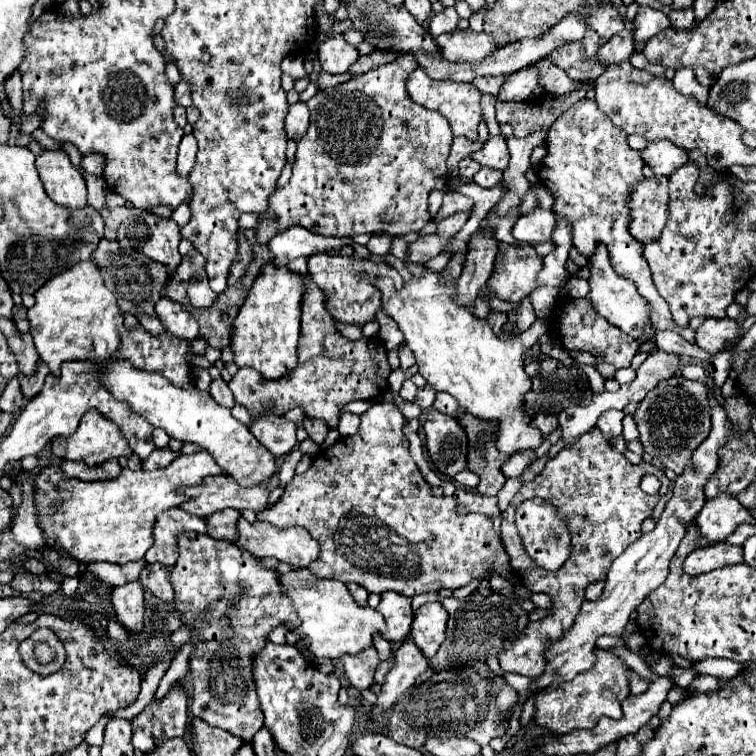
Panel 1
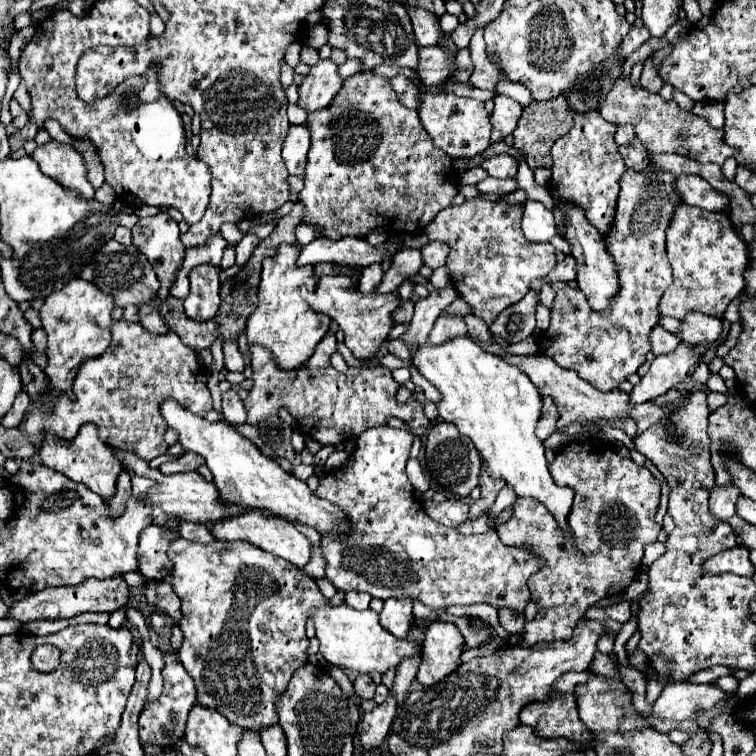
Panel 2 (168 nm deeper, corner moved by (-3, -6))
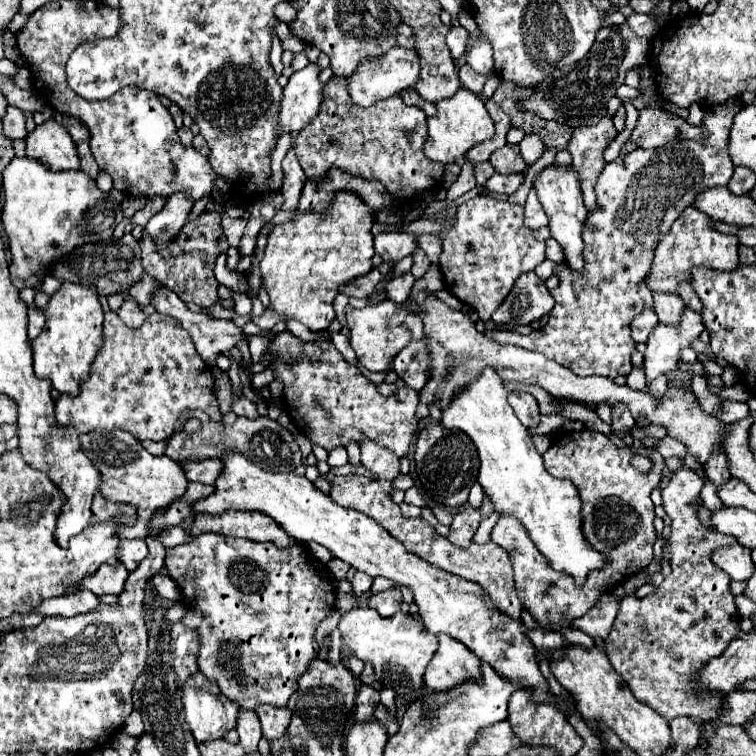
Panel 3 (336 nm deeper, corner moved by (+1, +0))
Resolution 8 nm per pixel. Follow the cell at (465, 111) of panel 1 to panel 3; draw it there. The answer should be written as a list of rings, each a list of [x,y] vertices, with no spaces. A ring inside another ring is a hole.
[[[459,89],[453,97],[437,103],[439,115],[435,119],[427,119],[429,135],[423,145],[423,155],[431,161],[439,161],[443,165],[461,159],[473,145],[493,137],[493,119],[489,117],[485,103],[479,95],[469,93],[467,89]]]

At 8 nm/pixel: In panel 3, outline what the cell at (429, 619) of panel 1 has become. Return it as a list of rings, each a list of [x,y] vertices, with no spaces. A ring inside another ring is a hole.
[[[439,635],[439,649],[423,679],[427,687],[449,693],[463,681],[481,681],[481,663],[463,643],[453,637]]]

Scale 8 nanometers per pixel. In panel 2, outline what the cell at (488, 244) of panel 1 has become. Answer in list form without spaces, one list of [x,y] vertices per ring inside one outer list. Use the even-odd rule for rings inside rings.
[[[439,315],[429,335],[431,335],[431,343],[443,343],[447,339],[453,339],[455,335],[465,335],[465,333],[467,333],[467,325],[463,321],[463,315]]]

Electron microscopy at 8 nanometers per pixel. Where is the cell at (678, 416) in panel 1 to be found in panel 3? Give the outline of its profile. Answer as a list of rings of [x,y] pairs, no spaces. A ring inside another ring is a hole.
[[[683,467],[671,477],[671,483],[661,489],[663,507],[673,521],[671,539],[667,541],[667,549],[673,555],[673,571],[655,595],[635,601],[623,599],[605,639],[605,653],[613,669],[627,681],[639,701],[647,703],[667,721],[681,715],[713,721],[723,713],[725,697],[701,685],[693,685],[693,677],[709,659],[719,657],[741,631],[739,615],[735,615],[735,597],[729,589],[731,577],[711,561],[713,551],[735,543],[735,537],[709,531],[701,525],[695,503],[701,487],[703,481],[699,475]]]

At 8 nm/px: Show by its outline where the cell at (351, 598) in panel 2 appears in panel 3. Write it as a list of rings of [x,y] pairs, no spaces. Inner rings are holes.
[[[355,573],[355,579],[351,581],[353,583],[353,593],[355,595],[363,595],[371,589],[371,583],[373,583],[373,577],[367,577],[365,573]]]

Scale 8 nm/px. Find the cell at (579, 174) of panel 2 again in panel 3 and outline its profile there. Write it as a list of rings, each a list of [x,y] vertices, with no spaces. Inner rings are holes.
[[[603,117],[597,125],[583,125],[573,131],[567,151],[573,157],[573,169],[579,173],[583,201],[587,211],[595,209],[595,181],[605,167],[603,149],[615,139],[617,131],[609,117]]]

